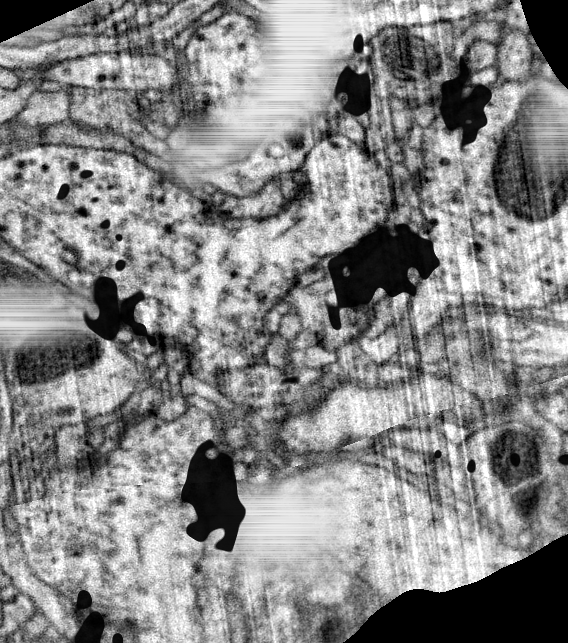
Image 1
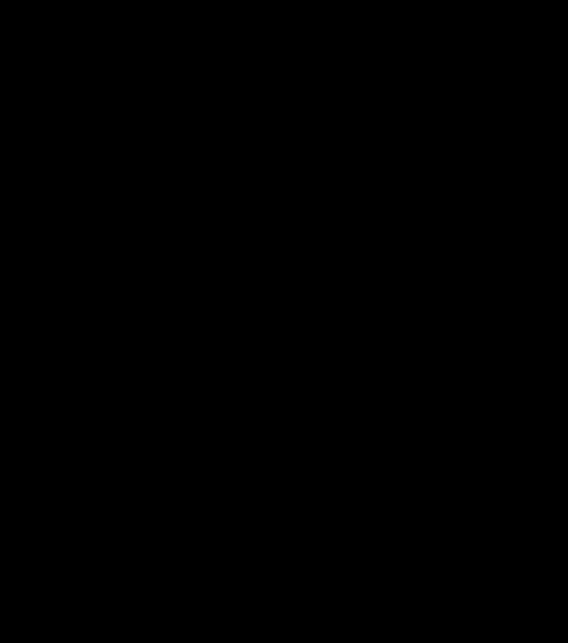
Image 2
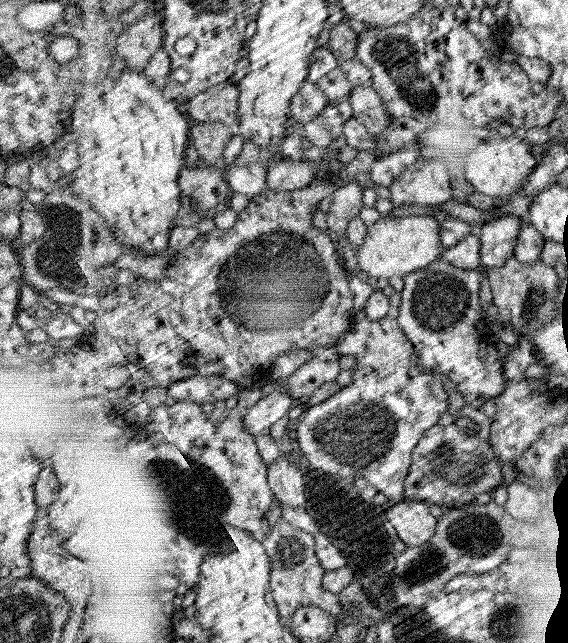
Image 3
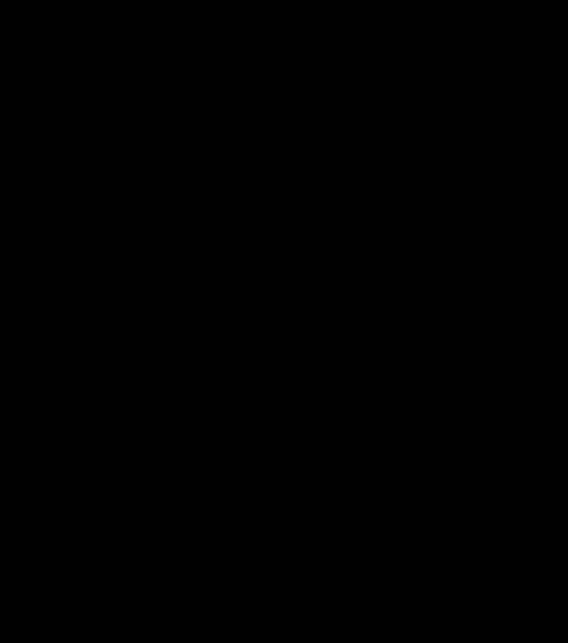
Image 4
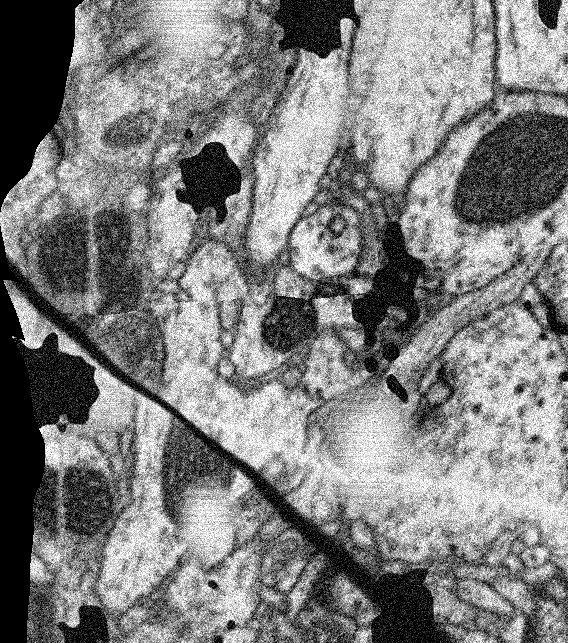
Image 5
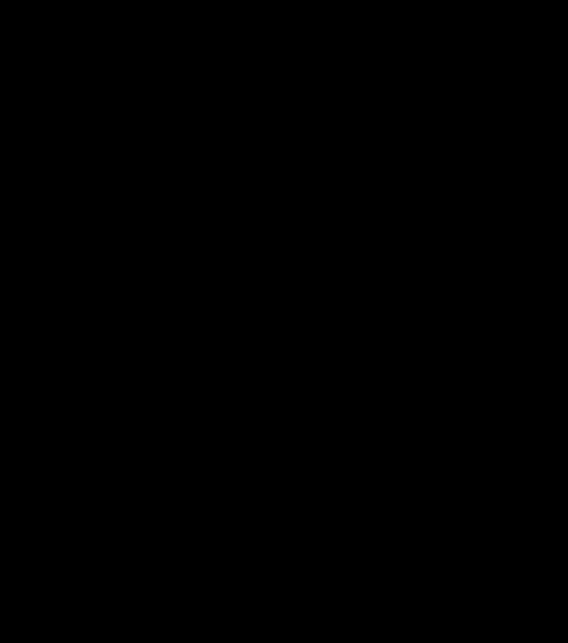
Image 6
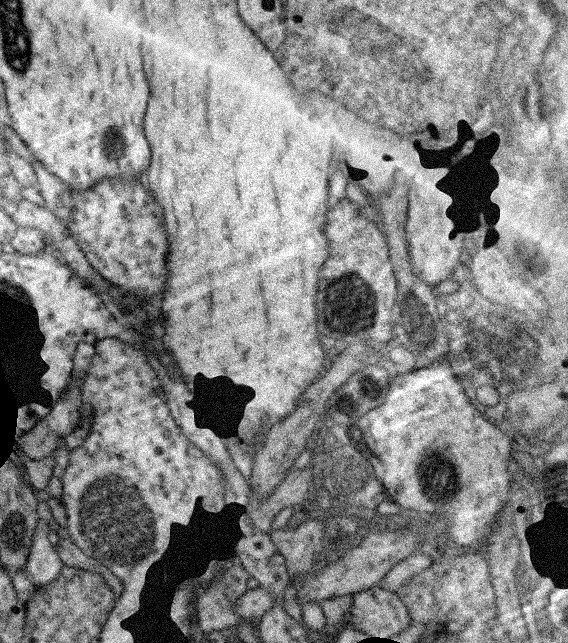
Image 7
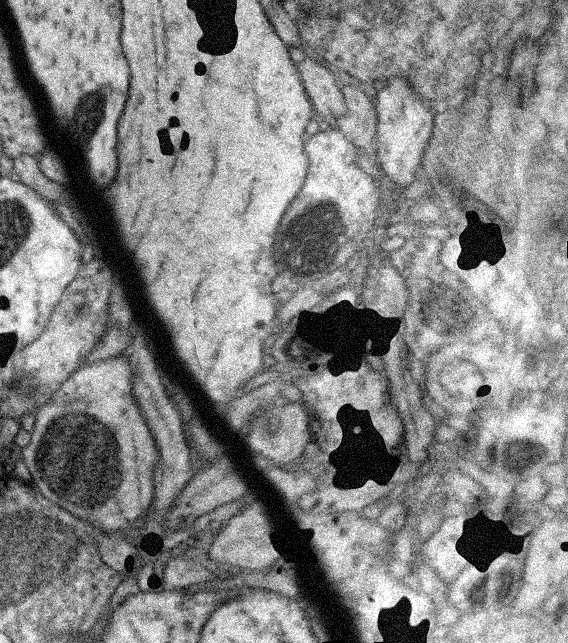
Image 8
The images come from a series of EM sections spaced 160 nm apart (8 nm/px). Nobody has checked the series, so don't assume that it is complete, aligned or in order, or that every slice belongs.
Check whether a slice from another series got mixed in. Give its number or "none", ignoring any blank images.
3

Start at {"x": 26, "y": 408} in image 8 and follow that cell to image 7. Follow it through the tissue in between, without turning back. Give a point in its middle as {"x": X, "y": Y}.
{"x": 38, "y": 443}

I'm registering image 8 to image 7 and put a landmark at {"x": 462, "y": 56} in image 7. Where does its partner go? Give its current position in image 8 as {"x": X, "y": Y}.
{"x": 463, "y": 25}

